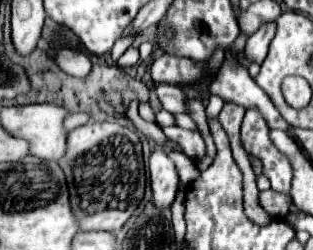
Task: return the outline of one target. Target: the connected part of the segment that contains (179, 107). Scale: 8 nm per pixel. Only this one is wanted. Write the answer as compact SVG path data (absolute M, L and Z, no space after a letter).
M157 83L155 85L155 93L157 93L161 105L169 113L185 113L185 95L183 95L183 91L177 85Z

